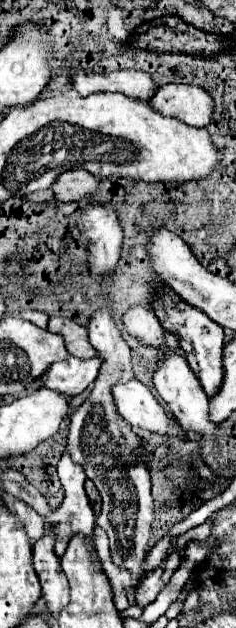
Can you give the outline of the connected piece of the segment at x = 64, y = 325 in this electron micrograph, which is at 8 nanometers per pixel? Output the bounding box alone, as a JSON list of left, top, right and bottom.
[47,317,97,359]

